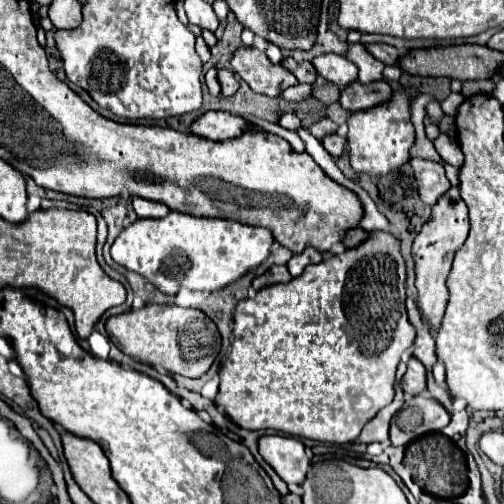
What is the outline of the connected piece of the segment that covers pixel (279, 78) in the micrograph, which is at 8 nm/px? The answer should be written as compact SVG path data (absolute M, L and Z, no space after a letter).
M255 46L239 48L231 58L231 66L253 92L265 96L277 96L281 90L297 84L297 78L291 72L287 72L281 64L273 64L265 52Z

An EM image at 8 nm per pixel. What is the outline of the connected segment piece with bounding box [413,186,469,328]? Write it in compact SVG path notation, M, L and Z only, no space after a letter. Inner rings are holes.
M451 186L433 206L431 220L425 222L421 232L413 242L413 260L415 260L415 286L419 292L419 310L425 314L427 322L435 328L441 326L441 318L445 314L445 306L449 302L447 278L449 266L453 266L453 254L463 246L469 234L469 214L463 198L459 196L459 188Z

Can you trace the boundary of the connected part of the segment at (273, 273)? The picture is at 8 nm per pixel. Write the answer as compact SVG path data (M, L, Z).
M271 266L265 274L253 278L253 288L255 290L261 290L265 286L271 286L271 284L277 284L277 282L289 282L293 276L289 274L287 266Z

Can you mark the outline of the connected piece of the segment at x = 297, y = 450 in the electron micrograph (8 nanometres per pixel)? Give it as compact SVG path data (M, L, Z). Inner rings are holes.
M261 436L259 454L287 484L301 484L309 470L305 446L293 436Z

